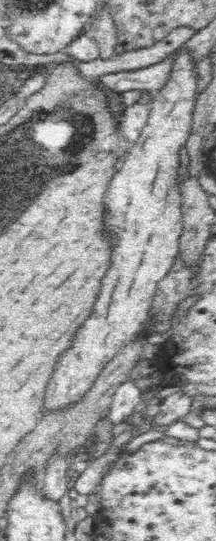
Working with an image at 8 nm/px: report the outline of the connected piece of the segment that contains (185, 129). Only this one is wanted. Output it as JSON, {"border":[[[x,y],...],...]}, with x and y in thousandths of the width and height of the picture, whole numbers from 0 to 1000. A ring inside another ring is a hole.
{"border":[[[833,89],[796,116],[787,146],[694,187],[690,216],[639,261],[565,292],[528,331],[481,360],[481,423],[519,438],[519,494],[472,516],[463,545],[407,593],[352,612],[333,645],[315,645],[213,723],[213,752],[306,752],[426,715],[463,686],[569,645],[694,586],[718,538],[829,470],[843,434],[838,338],[824,342],[833,274],[884,244],[912,189],[907,113],[866,91]]]}

